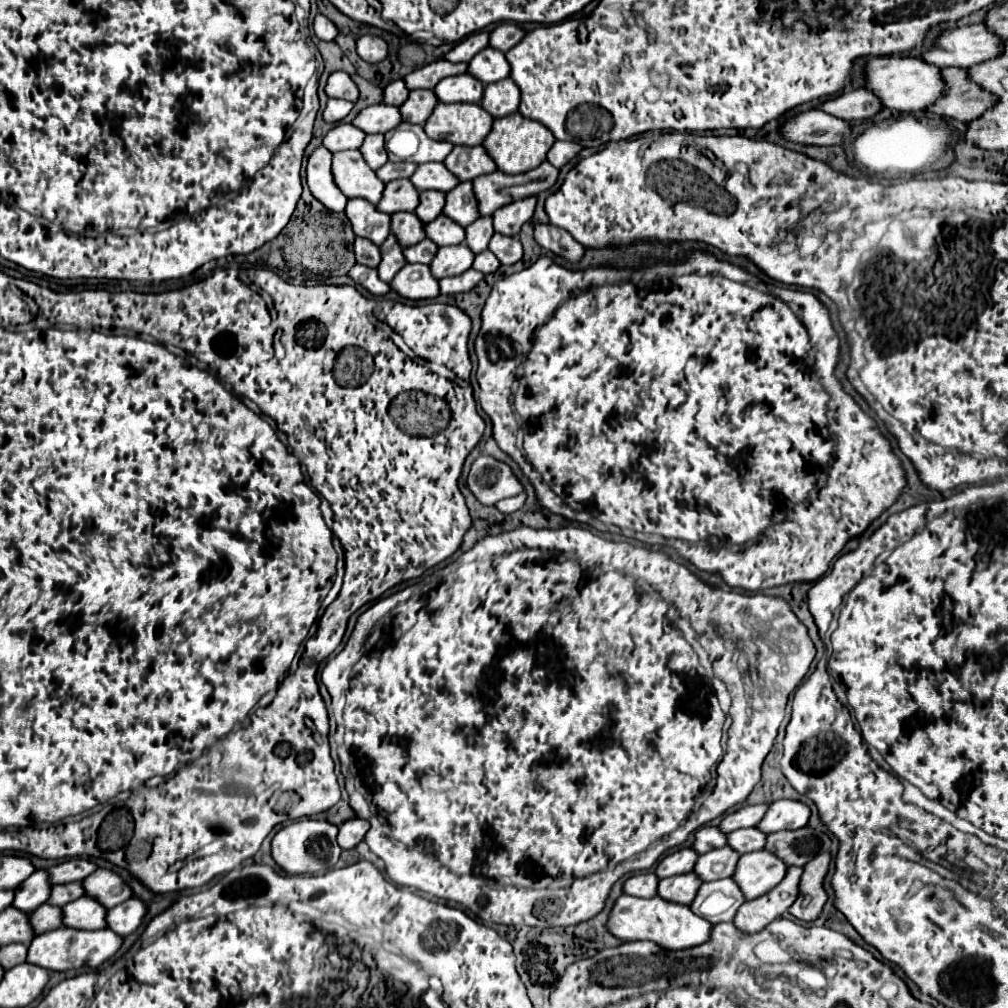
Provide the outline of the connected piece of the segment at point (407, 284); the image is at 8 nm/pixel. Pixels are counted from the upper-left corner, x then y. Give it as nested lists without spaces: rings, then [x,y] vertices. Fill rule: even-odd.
[[[407,263],[397,277],[391,281],[391,289],[395,289],[401,297],[409,299],[431,299],[439,295],[439,281],[429,271],[429,265]],[[411,273],[421,273],[419,279],[411,279]]]

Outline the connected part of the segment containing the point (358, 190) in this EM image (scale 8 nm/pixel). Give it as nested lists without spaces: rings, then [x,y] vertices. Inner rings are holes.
[[[359,149],[333,153],[333,177],[347,197],[363,197],[373,205],[383,197],[385,183],[377,179],[377,173],[365,163]]]

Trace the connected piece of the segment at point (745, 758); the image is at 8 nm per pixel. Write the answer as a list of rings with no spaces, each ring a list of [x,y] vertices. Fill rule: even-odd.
[[[517,527],[499,535],[487,535],[469,551],[465,551],[457,561],[437,571],[433,575],[433,581],[435,583],[415,583],[411,587],[405,587],[369,607],[361,615],[361,619],[357,619],[357,625],[347,645],[343,647],[345,653],[337,653],[323,667],[321,681],[331,693],[333,715],[339,717],[337,749],[343,763],[341,773],[345,775],[345,787],[351,787],[351,795],[357,793],[363,801],[363,809],[355,809],[355,815],[367,817],[367,821],[371,823],[371,829],[365,835],[369,849],[383,859],[385,871],[393,883],[415,887],[445,901],[455,901],[475,913],[483,923],[531,925],[545,929],[589,921],[593,915],[605,909],[611,887],[623,875],[649,869],[657,863],[657,859],[645,857],[645,851],[651,845],[657,845],[657,841],[661,841],[663,855],[669,847],[675,847],[667,845],[665,837],[679,829],[681,823],[683,835],[689,837],[693,831],[697,831],[697,827],[713,821],[733,805],[743,803],[761,779],[761,765],[775,743],[786,713],[787,697],[805,677],[815,657],[815,645],[807,635],[807,627],[797,619],[797,615],[793,615],[785,599],[769,595],[751,597],[709,585],[699,579],[686,563],[679,563],[665,551],[631,545],[629,541],[613,543],[592,532],[589,527]],[[627,575],[635,579],[635,597],[627,593],[623,595],[623,589],[627,587]],[[681,626],[690,626],[697,631],[699,643],[709,653],[715,677],[723,679],[733,697],[733,705],[729,709],[731,727],[727,731],[727,747],[721,745],[725,713],[721,711],[711,679],[705,675],[697,653],[683,639],[679,631]],[[697,807],[699,823],[691,825],[689,819]]]

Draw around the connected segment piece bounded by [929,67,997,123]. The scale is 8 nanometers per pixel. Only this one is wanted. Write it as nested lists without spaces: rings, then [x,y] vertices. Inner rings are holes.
[[[961,67],[945,69],[943,77],[947,79],[949,89],[933,107],[929,107],[929,111],[937,115],[947,115],[969,123],[973,119],[979,119],[979,115],[997,103],[995,95],[981,91],[977,83],[969,83],[969,79],[965,79],[965,69]]]

